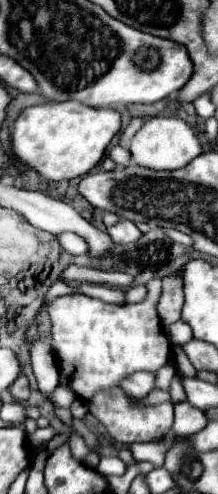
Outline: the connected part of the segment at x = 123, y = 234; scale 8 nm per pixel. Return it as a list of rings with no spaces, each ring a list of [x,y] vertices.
[[[117,221],[113,227],[107,227],[107,233],[111,235],[113,243],[131,243],[141,237],[141,231],[131,221]]]

